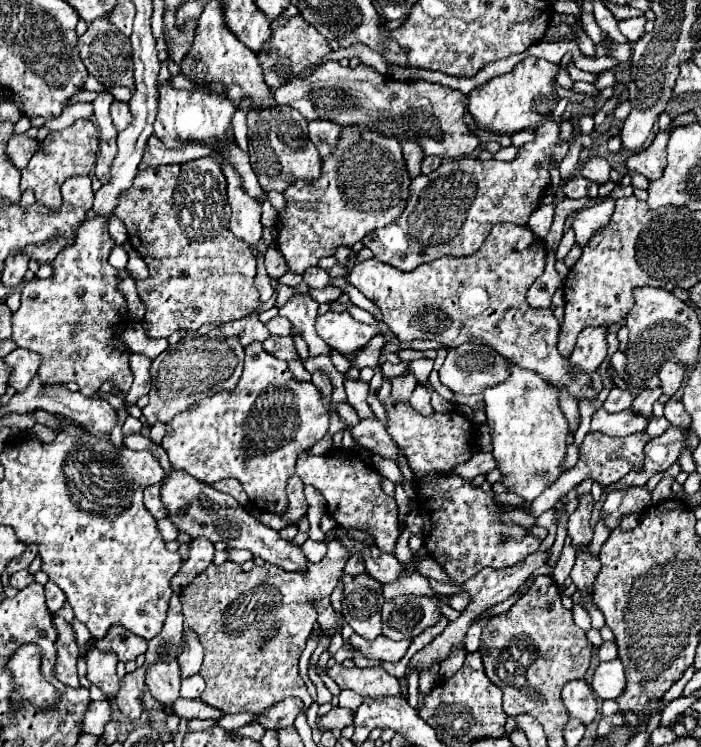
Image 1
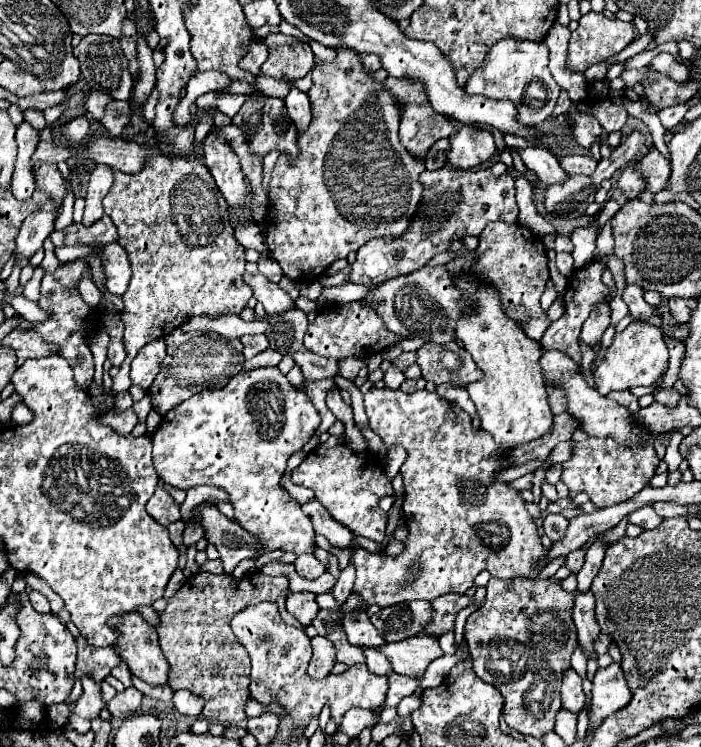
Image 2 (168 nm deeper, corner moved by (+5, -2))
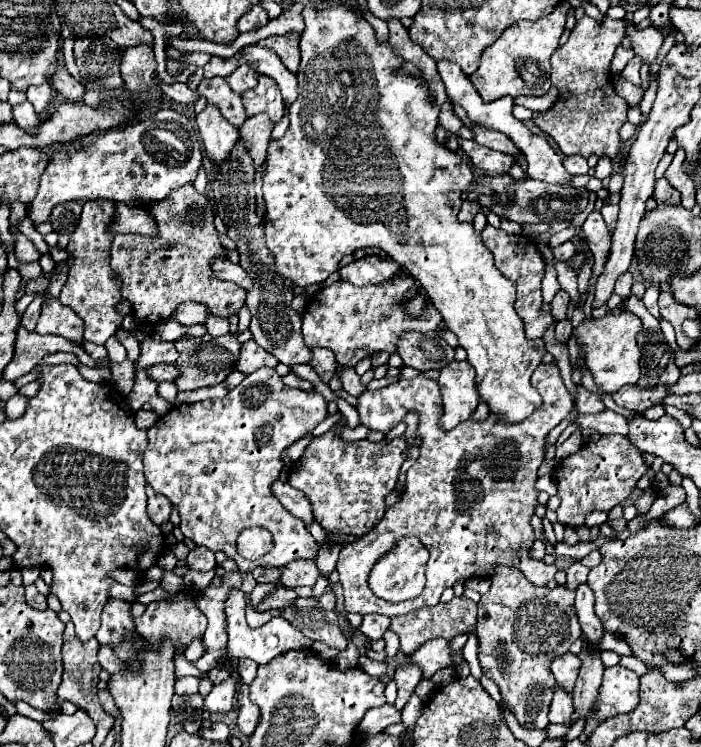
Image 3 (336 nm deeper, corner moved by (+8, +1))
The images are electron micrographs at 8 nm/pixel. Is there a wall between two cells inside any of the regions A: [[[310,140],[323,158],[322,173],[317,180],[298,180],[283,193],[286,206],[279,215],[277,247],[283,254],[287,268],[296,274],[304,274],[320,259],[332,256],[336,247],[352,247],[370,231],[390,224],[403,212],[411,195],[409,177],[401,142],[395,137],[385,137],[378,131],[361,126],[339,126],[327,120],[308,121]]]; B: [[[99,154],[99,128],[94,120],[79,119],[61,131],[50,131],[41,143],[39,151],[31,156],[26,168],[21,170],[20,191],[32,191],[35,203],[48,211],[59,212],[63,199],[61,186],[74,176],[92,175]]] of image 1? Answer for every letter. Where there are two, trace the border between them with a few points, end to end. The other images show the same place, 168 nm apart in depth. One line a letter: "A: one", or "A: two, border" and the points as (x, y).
A: two, border (341, 127), (335, 148), (323, 159)
B: one

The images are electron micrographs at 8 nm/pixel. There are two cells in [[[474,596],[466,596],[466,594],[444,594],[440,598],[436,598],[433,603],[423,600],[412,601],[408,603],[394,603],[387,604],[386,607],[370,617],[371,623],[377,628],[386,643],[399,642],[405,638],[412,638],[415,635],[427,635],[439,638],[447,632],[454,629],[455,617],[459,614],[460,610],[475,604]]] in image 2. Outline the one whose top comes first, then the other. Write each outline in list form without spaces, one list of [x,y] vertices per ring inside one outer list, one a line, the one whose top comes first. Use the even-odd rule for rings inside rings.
[[[444,594],[440,598],[436,598],[431,603],[433,619],[427,624],[426,629],[419,632],[418,635],[434,636],[439,638],[447,632],[454,629],[455,617],[460,610],[475,604],[474,596],[466,596],[466,594]]]
[[[423,600],[387,604],[370,617],[386,643],[415,637],[432,619],[431,603]]]

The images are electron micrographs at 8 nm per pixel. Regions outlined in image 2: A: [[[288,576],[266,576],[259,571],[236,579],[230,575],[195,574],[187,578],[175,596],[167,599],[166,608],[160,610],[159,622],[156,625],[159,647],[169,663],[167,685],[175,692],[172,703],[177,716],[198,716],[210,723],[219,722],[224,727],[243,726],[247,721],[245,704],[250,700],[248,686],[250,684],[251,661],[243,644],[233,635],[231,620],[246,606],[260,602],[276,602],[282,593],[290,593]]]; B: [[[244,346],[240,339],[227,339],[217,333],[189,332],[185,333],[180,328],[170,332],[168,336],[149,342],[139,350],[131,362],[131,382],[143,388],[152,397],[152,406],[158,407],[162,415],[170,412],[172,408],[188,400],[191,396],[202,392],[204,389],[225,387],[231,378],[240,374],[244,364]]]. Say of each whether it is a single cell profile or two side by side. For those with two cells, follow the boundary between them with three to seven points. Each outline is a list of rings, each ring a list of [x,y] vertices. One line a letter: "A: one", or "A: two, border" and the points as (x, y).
A: two, border (174, 691), (188, 689), (197, 695), (203, 701), (200, 716)
B: two, border (164, 337), (166, 353), (162, 359), (160, 369), (147, 392)

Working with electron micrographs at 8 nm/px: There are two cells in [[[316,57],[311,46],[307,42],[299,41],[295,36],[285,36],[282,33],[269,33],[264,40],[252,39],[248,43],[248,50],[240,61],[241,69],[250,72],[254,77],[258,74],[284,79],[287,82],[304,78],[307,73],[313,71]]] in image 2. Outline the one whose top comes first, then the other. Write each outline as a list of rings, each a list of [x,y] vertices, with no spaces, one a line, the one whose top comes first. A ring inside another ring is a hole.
[[[269,33],[264,40],[262,40],[268,49],[267,61],[261,65],[260,73],[273,78],[284,79],[287,82],[304,78],[307,73],[313,71],[316,57],[312,52],[311,46],[307,42],[299,41],[295,36],[285,36],[282,33]]]
[[[252,39],[248,43],[248,50],[240,61],[241,69],[250,72],[254,77],[257,76],[260,74],[261,65],[267,61],[268,54],[267,46],[263,41]]]

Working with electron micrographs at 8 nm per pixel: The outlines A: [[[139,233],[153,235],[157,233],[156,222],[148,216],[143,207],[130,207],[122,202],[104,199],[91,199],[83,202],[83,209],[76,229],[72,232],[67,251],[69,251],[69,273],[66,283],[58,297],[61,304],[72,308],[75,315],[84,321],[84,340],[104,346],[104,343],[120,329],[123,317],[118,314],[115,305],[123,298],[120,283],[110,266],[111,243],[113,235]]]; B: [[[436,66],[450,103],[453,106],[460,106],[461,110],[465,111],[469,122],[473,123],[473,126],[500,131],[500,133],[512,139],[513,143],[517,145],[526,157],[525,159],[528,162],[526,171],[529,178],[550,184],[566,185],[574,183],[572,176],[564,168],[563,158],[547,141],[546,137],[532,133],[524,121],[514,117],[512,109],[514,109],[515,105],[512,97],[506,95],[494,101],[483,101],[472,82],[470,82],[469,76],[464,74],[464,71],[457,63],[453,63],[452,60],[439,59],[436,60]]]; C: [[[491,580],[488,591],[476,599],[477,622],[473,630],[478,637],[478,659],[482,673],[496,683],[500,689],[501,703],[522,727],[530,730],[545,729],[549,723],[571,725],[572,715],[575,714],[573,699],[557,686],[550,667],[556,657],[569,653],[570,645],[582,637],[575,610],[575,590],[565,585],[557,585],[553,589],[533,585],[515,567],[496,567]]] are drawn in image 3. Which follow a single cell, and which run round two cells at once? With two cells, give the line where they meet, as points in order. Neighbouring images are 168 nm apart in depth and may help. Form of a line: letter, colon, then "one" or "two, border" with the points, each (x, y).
A: two, border (115, 202), (112, 216), (106, 226), (106, 232), (112, 236)
B: one
C: two, border (557, 686), (548, 707), (547, 718), (549, 722)

